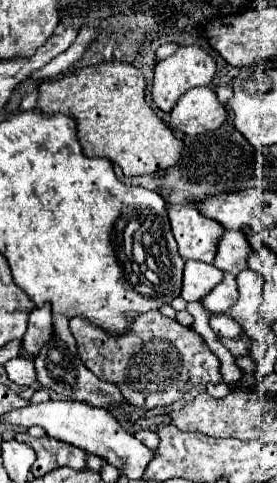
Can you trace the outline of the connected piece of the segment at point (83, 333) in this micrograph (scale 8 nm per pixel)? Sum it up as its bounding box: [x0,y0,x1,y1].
[69,311,219,409]

